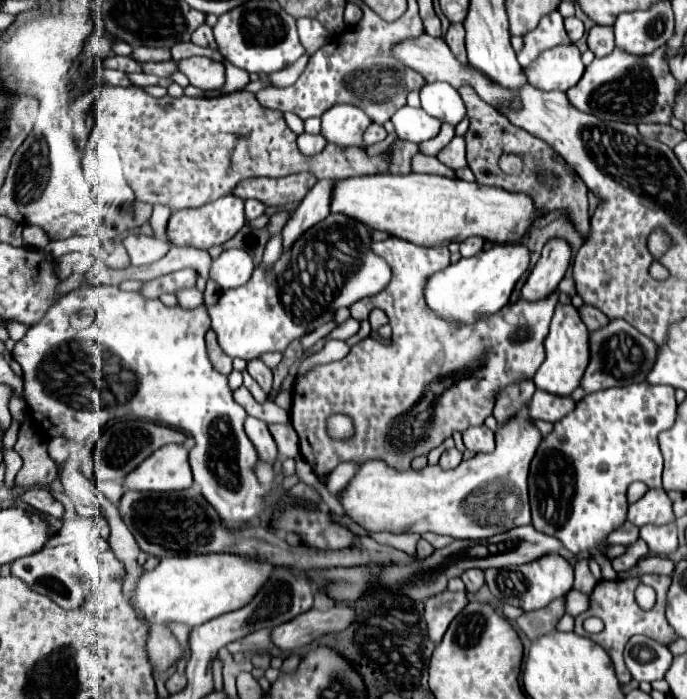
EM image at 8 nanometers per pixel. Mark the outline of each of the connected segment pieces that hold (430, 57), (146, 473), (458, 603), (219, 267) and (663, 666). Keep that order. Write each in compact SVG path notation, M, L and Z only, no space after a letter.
M427 33L419 35L419 37L411 37L411 39L403 39L399 43L393 45L391 49L393 59L397 59L399 63L403 63L409 69L415 69L417 73L423 75L425 81L447 81L451 83L455 89L461 85L471 85L473 89L477 89L479 97L483 101L487 101L491 105L491 101L495 101L495 97L499 97L499 89L491 89L491 85L487 85L487 81L483 81L483 77L479 77L479 73L473 71L473 67L463 67L459 65L459 61L453 57L451 49L447 47L445 39L441 37L431 37Z
M175 443L157 449L125 479L125 487L135 491L181 491L191 485L189 451Z
M445 589L443 593L437 593L435 597L429 597L425 601L425 621L427 621L427 631L431 641L437 645L441 637L445 635L449 623L461 613L461 609L469 603L467 593L459 591L453 593Z
M227 249L211 263L209 279L219 285L219 289L241 287L251 279L253 259L245 249Z
M635 635L625 647L625 665L635 681L663 679L671 665L671 651L655 639Z

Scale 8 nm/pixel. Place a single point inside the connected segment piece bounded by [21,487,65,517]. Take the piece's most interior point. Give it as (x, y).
(41, 499)

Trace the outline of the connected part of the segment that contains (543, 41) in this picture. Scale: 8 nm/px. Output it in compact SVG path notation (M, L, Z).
M551 11L541 19L541 23L525 35L525 47L517 53L521 67L529 67L541 51L553 49L557 45L569 45L571 39L563 27L563 17L559 11Z

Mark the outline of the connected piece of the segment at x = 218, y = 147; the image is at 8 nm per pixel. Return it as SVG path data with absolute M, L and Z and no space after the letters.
M129 85L129 87L111 87L103 89L101 95L93 101L91 115L95 121L95 129L107 135L123 159L125 175L135 191L135 197L143 203L151 205L167 205L171 211L189 209L189 207L201 207L205 203L211 203L219 197L225 197L233 193L239 181L249 177L281 177L291 173L311 173L317 179L349 179L349 177L361 177L361 175L377 175L377 173L389 173L391 167L391 155L393 151L387 149L377 155L369 155L363 147L339 147L333 143L327 143L325 149L317 155L303 155L297 147L297 135L287 127L283 113L265 109L259 105L253 93L247 91L235 91L221 97L151 97L141 87Z

